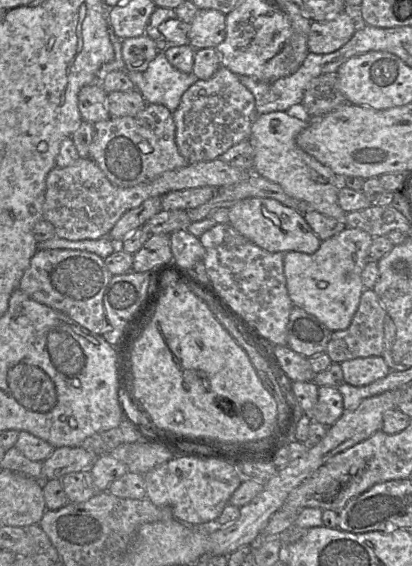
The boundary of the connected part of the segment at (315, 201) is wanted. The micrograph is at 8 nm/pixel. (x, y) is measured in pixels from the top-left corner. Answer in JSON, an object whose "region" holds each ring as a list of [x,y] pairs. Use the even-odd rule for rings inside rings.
{"region":[[[282,111],[258,115],[248,138],[254,151],[253,170],[279,184],[288,195],[308,202],[315,211],[345,223],[347,212],[338,203],[338,192],[346,187],[344,177],[348,176],[335,174],[297,145],[296,137],[307,125],[308,122]]]}

